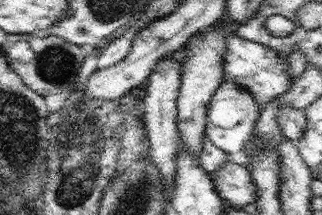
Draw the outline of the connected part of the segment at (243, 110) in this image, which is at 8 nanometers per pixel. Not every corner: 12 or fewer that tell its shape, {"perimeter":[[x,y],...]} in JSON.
{"perimeter":[[234,82],[208,103],[205,136],[227,155],[253,140],[262,105]]}

